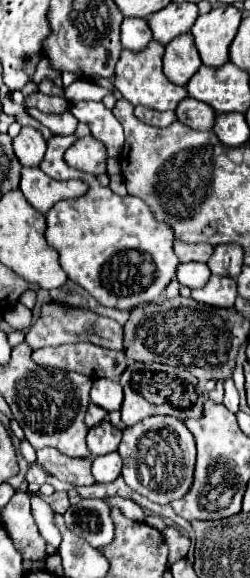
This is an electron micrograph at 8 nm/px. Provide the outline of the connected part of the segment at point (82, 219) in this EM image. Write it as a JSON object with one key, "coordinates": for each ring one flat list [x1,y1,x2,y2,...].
{"coordinates":[[74,134,72,136,52,136,48,140,48,150,44,154,44,160,40,162,40,170,56,180,78,178,88,184,88,192,78,198,60,200,58,204,54,204,50,208,50,212,46,214,46,222,48,222,46,242,58,252,58,262,60,262,62,270,68,274,68,278,72,282,76,282,78,286,82,286,102,306,118,308,118,310,132,310,138,304,154,302,162,294,162,290,172,282,174,272,180,264,172,250,172,242,174,242,172,228,168,224,156,222,150,208,140,198,134,198,134,196,122,198,122,196,114,194,108,186,100,186,96,176,70,168,62,156,74,144,74,140,76,140]]}

